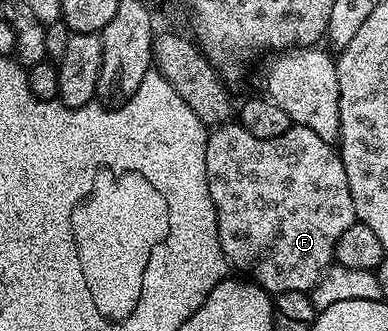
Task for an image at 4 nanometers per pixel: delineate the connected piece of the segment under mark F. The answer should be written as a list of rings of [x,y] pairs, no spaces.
[[[226,124],[209,130],[207,140],[207,188],[211,192],[211,204],[215,208],[217,217],[217,231],[219,232],[219,244],[225,253],[225,261],[234,271],[248,276],[257,285],[276,296],[283,292],[312,292],[319,284],[319,280],[326,274],[330,266],[334,265],[339,236],[351,228],[356,219],[355,204],[351,200],[351,188],[347,184],[347,172],[343,168],[343,160],[335,149],[334,143],[315,136],[311,128],[290,125],[283,136],[275,136],[275,140],[259,140],[259,136],[251,136],[239,124]]]

